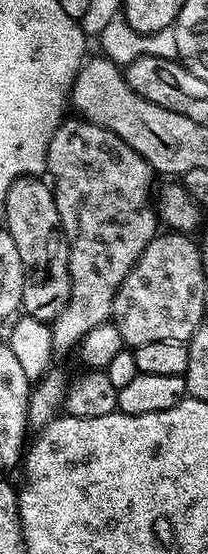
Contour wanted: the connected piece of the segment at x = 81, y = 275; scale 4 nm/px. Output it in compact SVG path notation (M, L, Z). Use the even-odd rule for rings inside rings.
M74 121L59 123L53 140L49 140L47 153L46 173L51 174L49 182L55 191L57 212L61 216L63 235L67 238L71 281L69 300L49 326L56 352L74 351L90 330L110 319L113 300L125 276L129 276L141 252L145 252L147 245L161 230L159 216L153 205L153 190L151 194L153 171L150 164L113 132L92 122Z

